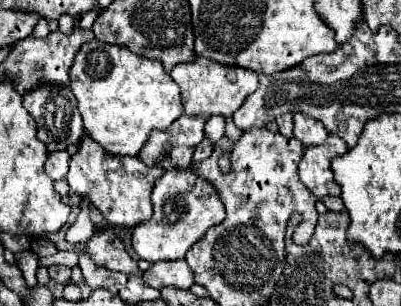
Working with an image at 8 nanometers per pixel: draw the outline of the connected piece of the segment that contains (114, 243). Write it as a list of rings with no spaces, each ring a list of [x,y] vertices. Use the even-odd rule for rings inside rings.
[[[108,230],[104,232],[96,232],[86,244],[76,244],[78,250],[88,250],[88,254],[94,258],[94,262],[98,266],[104,266],[108,270],[116,270],[116,272],[134,272],[140,274],[136,262],[130,258],[130,254],[126,252],[124,244]]]

